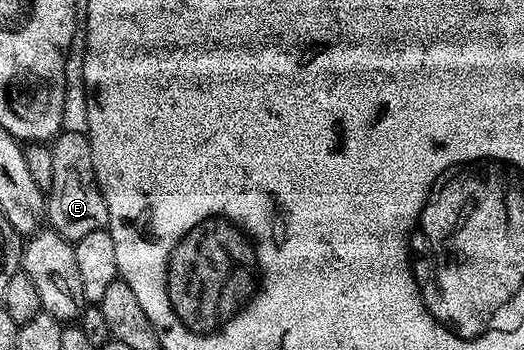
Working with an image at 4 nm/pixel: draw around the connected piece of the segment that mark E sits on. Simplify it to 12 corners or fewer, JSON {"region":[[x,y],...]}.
{"region":[[63,129],[49,145],[45,221],[72,243],[104,228],[91,140]]}

